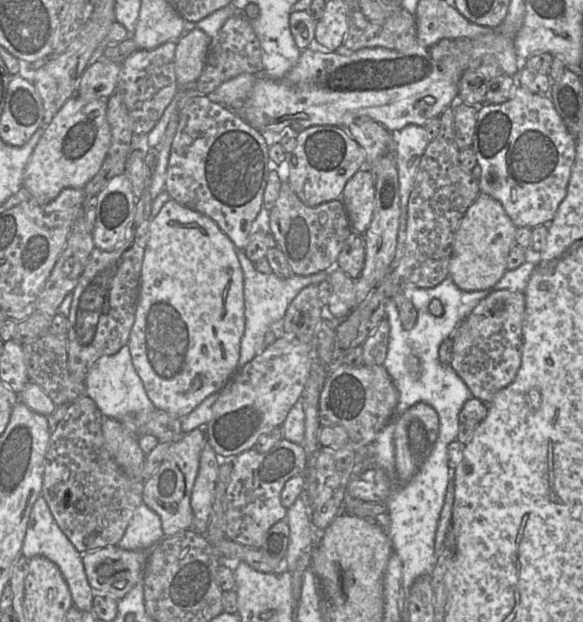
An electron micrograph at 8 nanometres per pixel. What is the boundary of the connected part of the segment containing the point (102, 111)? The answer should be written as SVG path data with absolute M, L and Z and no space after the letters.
M75 94L55 114L46 127L24 170L23 185L40 205L53 201L65 188L84 189L97 174L108 155L111 131L106 116L107 99L83 99Z

